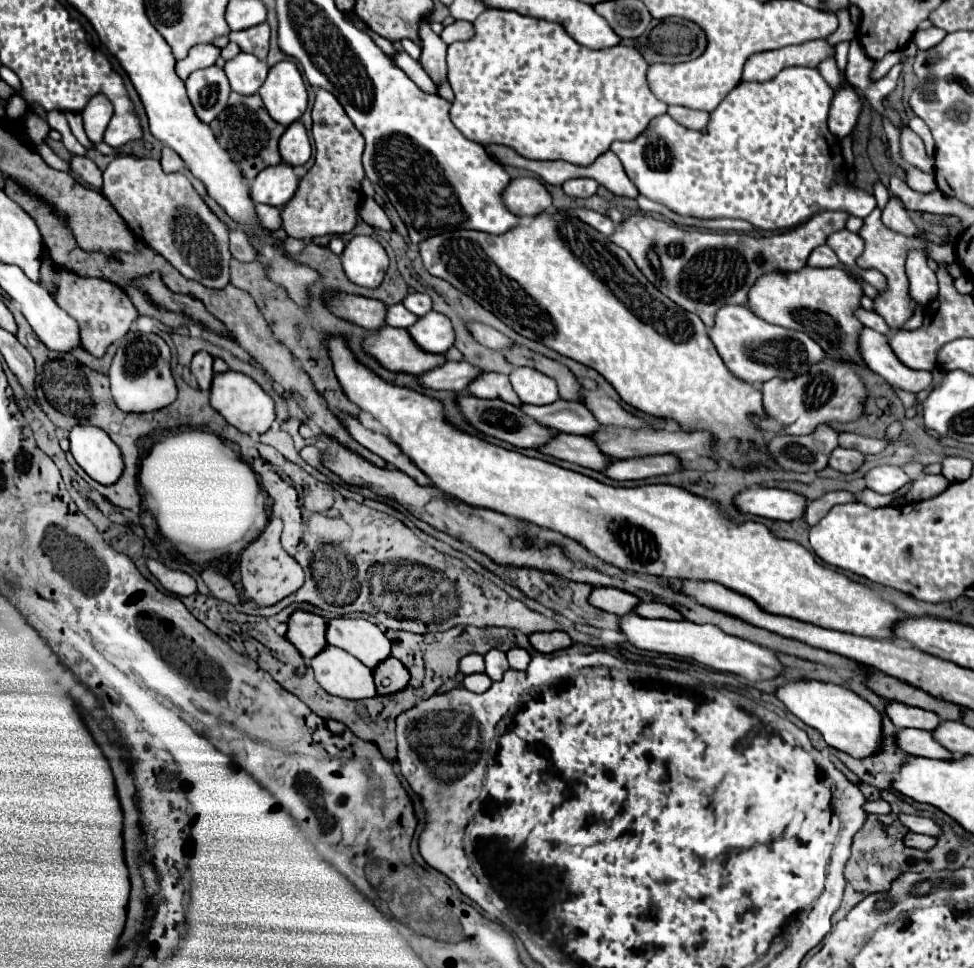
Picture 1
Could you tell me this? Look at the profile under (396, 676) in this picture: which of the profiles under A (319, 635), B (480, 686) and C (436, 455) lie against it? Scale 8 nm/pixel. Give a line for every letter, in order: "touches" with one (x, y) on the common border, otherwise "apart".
A: apart
B: apart
C: apart

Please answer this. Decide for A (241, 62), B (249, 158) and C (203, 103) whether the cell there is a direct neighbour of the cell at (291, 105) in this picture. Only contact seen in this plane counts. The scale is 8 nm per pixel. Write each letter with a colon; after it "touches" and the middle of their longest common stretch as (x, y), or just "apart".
A: touches (264, 81)
B: touches (269, 112)
C: apart

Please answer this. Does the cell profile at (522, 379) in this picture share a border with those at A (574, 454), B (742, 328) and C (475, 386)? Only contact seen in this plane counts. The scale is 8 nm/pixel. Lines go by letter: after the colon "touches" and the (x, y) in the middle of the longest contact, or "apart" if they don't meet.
A: apart
B: apart
C: touches (513, 388)

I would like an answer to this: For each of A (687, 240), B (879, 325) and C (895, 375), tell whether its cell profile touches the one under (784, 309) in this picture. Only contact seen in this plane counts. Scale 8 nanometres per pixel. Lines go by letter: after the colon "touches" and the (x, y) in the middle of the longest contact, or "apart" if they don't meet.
A: touches (768, 273)
B: touches (857, 317)
C: touches (857, 348)

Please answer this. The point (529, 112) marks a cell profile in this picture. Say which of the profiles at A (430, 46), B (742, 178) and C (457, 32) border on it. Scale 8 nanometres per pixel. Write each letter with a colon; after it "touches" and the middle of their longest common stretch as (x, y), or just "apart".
A: touches (446, 62)
B: touches (639, 134)
C: touches (466, 39)

